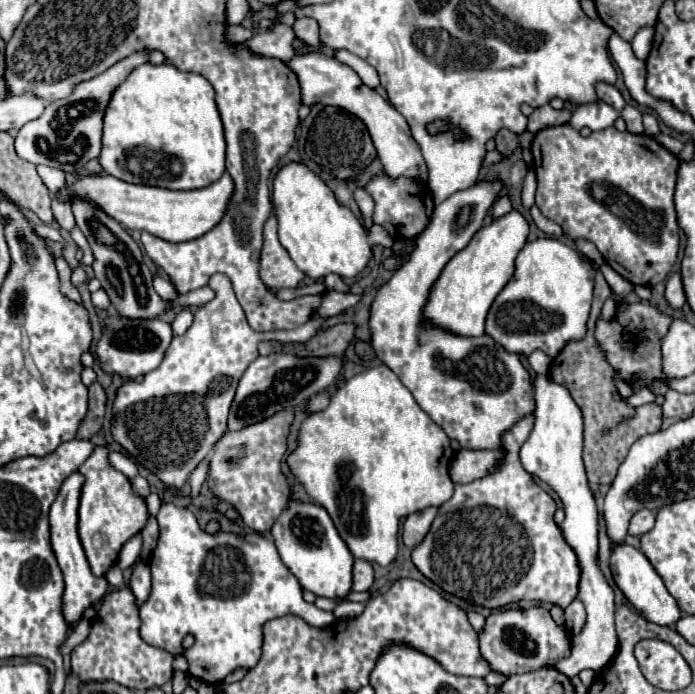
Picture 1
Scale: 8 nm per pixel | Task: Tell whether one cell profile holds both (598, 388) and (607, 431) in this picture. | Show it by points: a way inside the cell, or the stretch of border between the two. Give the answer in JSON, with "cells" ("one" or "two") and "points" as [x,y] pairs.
{"cells":"one","points":[[605,410]]}

